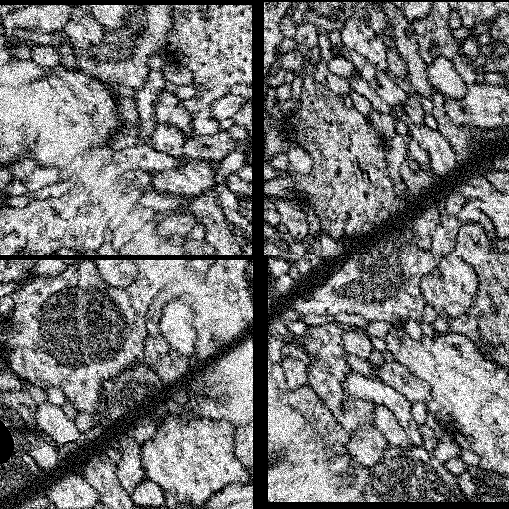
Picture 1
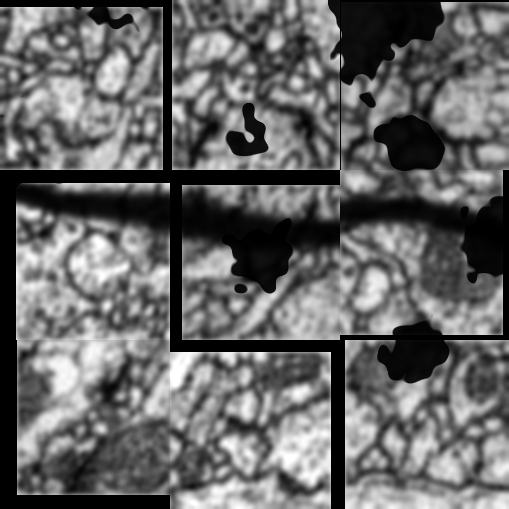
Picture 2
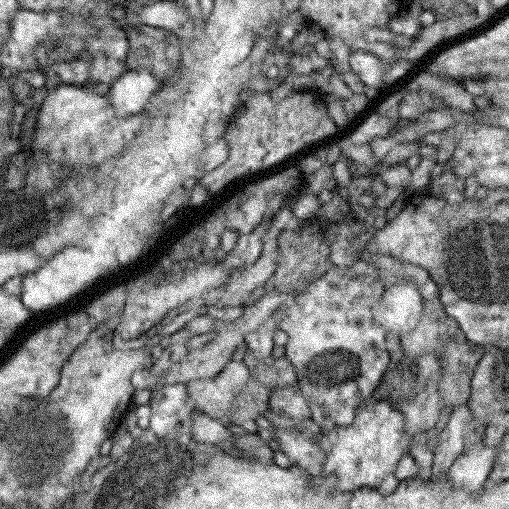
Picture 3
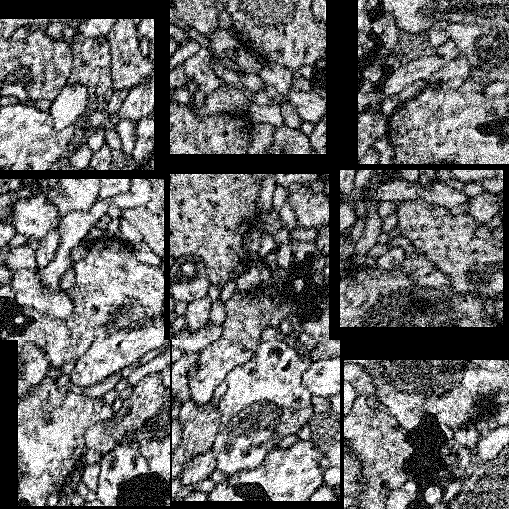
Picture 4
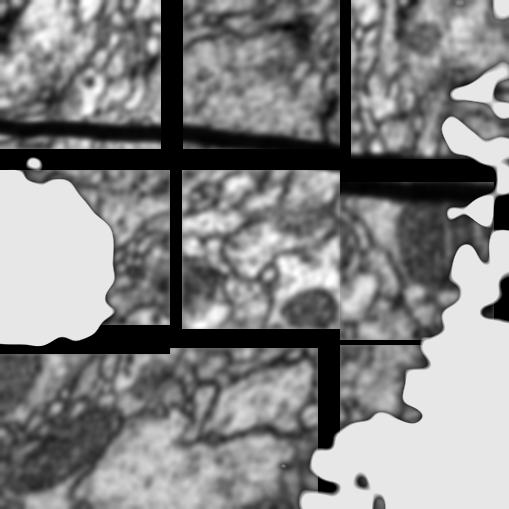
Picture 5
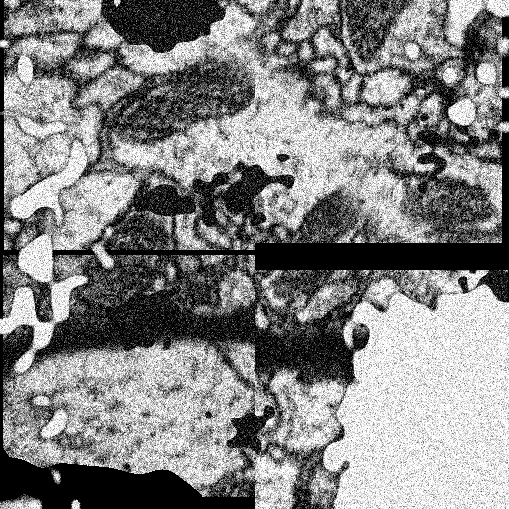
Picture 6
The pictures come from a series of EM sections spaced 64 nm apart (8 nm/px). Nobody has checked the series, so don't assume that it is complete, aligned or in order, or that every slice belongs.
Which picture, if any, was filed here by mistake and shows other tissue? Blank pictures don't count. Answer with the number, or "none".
6

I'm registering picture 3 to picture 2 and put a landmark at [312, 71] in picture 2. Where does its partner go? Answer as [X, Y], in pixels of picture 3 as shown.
[321, 52]

